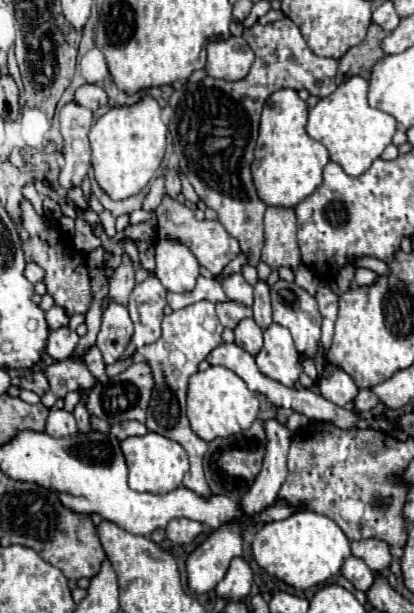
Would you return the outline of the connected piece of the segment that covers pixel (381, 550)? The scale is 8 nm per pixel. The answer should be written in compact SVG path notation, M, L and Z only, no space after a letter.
M361 540L361 542L353 542L351 544L353 554L363 558L365 564L373 570L373 572L383 572L389 568L391 564L391 552L389 552L389 544L383 540Z

